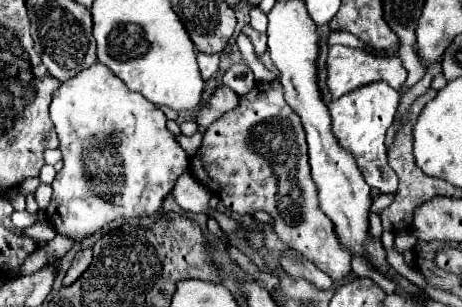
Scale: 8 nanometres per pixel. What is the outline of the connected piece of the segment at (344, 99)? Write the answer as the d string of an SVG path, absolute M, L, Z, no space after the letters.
M373 82L363 88L349 92L329 104L331 114L331 132L349 154L353 154L361 176L371 188L379 188L385 194L397 192L397 176L387 164L387 146L385 146L385 132L395 120L395 112L399 106L401 94L383 82Z

